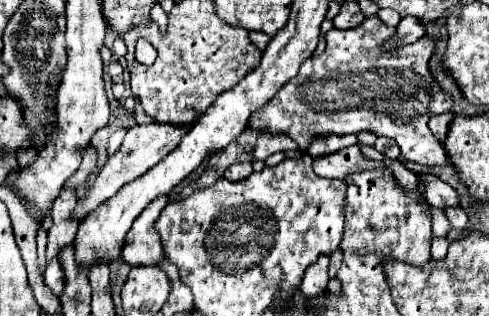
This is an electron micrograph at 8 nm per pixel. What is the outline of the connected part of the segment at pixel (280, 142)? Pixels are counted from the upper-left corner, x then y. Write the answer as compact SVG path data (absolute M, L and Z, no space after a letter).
M262 133L254 145L252 151L252 159L254 161L266 161L272 153L276 151L288 151L288 149L296 149L296 143L292 143L292 139L288 135L268 135Z

